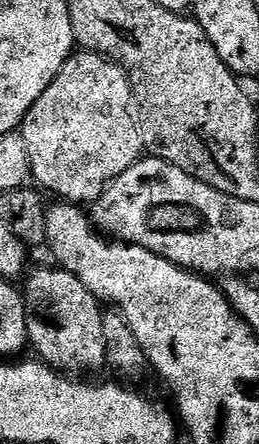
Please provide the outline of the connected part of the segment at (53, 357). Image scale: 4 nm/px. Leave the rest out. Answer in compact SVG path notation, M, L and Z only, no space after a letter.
M57 265L38 267L25 276L26 338L41 362L66 373L98 371L106 367L104 310L84 281Z

